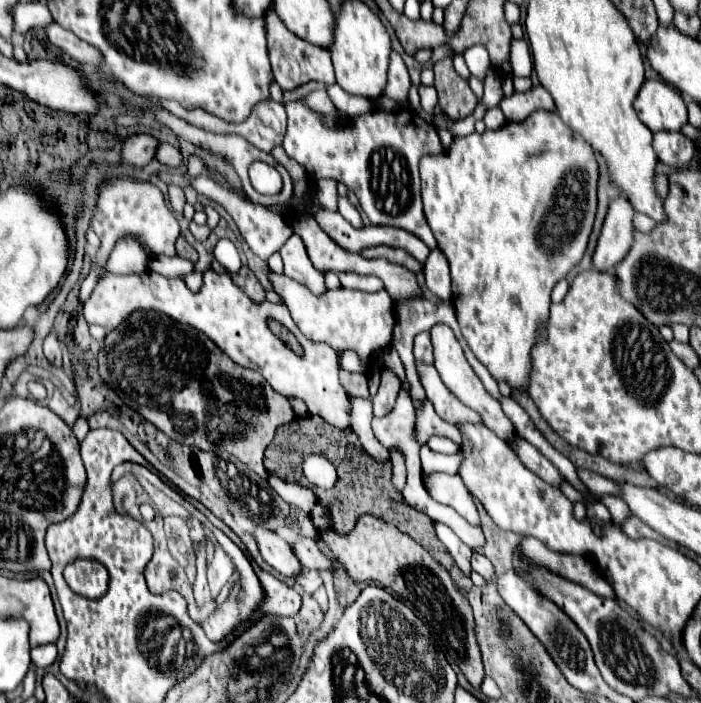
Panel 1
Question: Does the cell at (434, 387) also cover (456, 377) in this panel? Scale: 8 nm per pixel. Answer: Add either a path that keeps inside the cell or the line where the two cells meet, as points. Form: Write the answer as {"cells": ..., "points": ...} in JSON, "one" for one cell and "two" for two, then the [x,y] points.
{"cells":"two","points":[[434,365],[445,386],[461,402],[464,402],[465,406],[479,413],[484,425]]}

